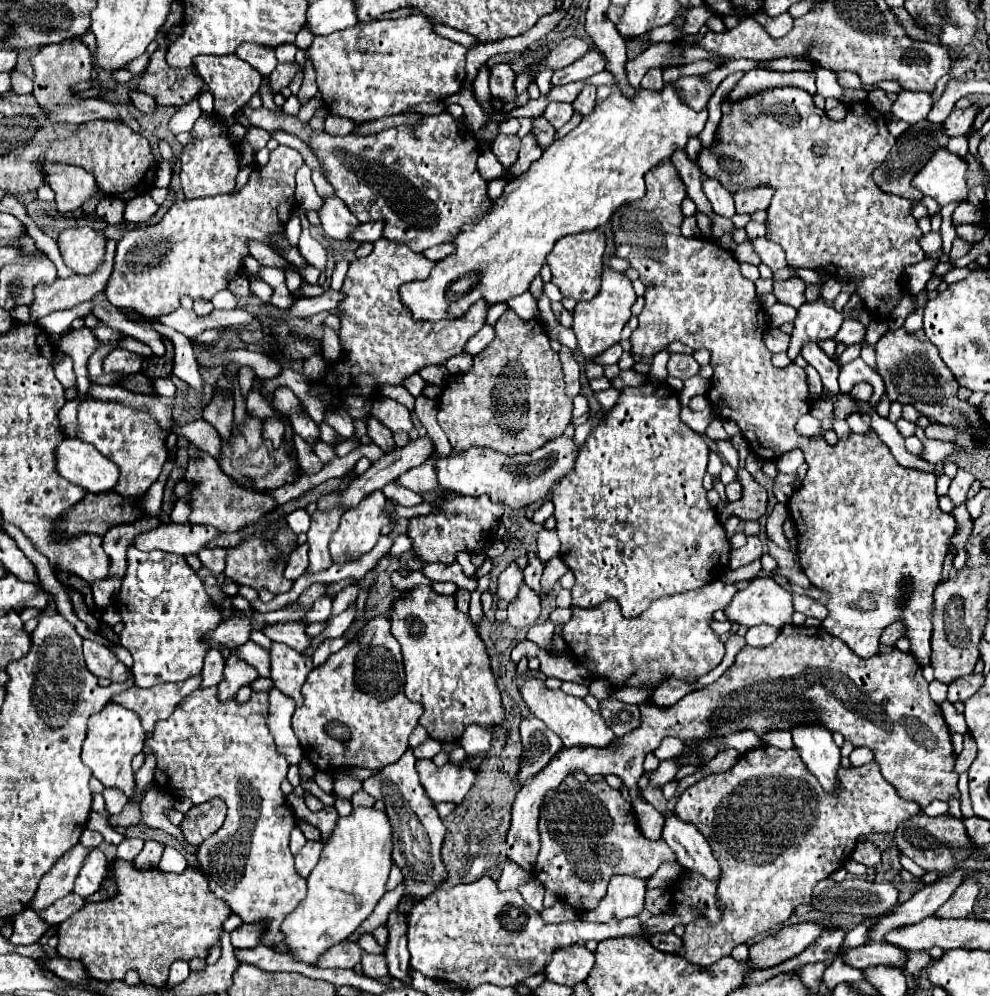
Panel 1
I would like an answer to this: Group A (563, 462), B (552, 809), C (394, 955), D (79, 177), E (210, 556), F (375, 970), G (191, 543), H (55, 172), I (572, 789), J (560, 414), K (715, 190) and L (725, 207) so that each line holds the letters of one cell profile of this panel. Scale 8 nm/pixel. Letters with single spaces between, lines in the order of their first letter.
A
B I
C
D H
E
F
G
J
K L

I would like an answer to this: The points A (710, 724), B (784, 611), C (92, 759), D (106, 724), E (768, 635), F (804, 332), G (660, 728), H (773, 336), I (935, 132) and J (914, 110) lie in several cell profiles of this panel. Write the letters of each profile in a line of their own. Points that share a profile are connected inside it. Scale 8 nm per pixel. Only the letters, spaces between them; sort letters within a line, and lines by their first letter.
A G
B
C D
E
F
H
I
J

